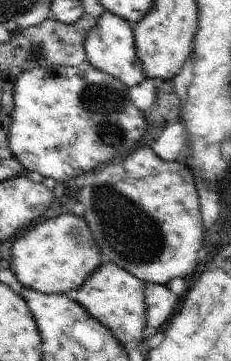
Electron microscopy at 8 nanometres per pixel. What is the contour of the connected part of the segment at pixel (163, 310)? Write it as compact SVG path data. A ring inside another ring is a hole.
M146 283L144 286L147 326L161 329L163 325L169 323L171 315L177 309L179 299L166 285Z

